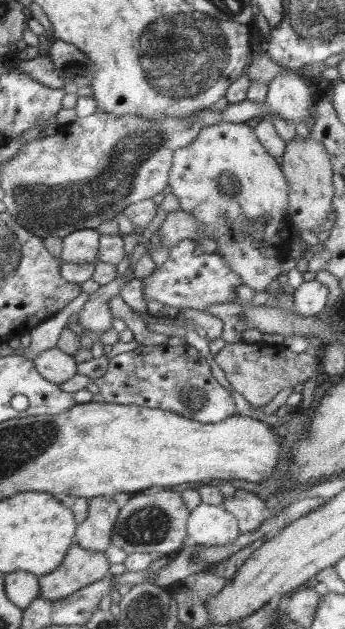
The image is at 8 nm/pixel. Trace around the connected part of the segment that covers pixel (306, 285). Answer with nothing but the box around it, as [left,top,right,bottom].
[293,279,328,317]

